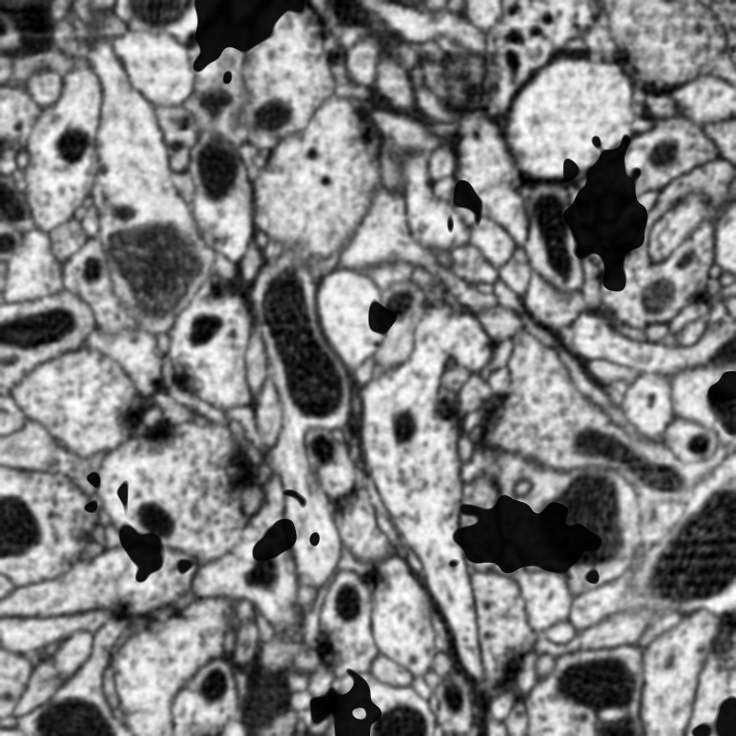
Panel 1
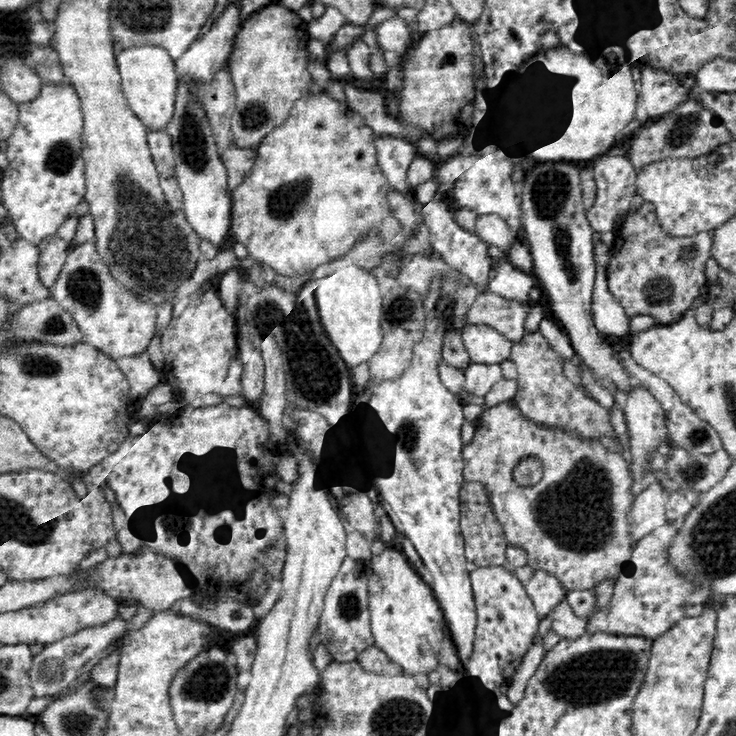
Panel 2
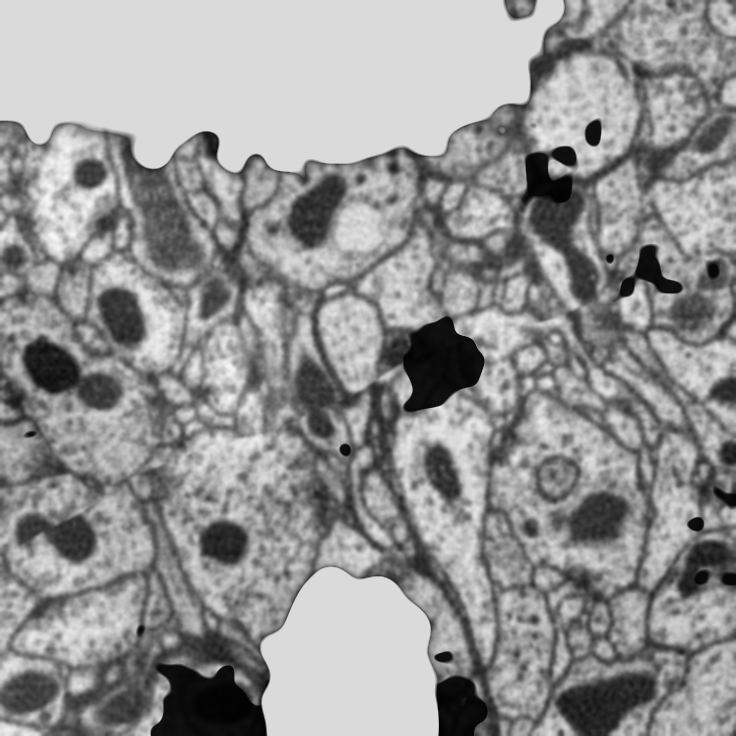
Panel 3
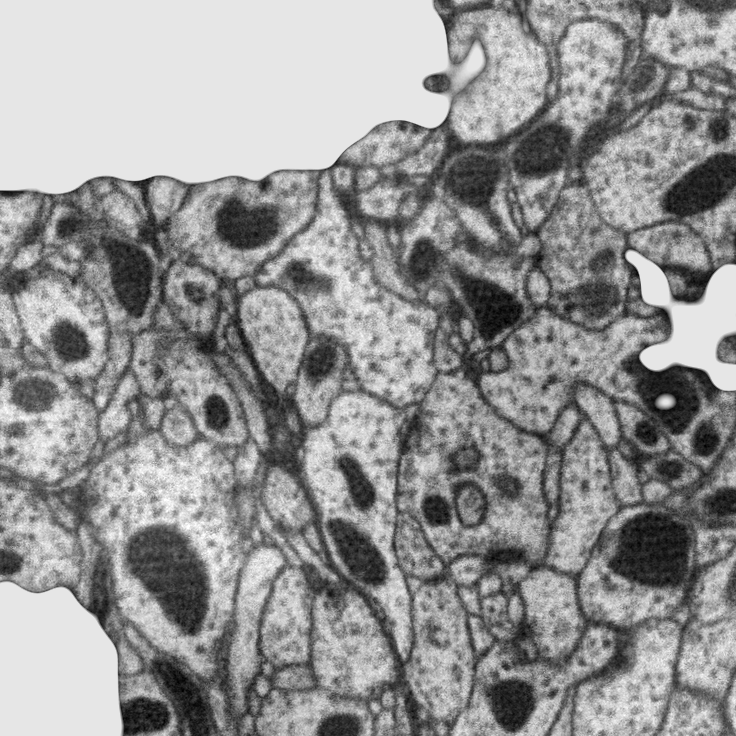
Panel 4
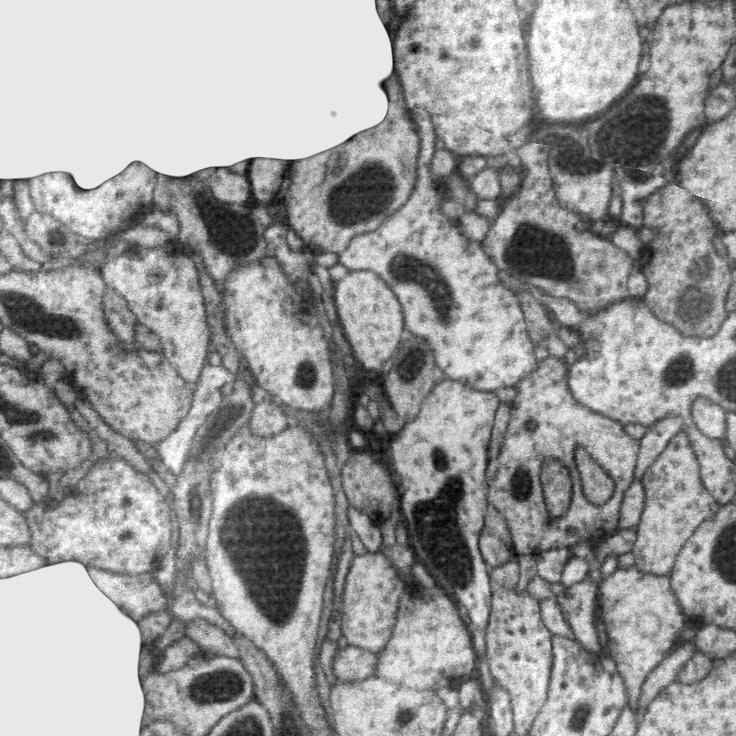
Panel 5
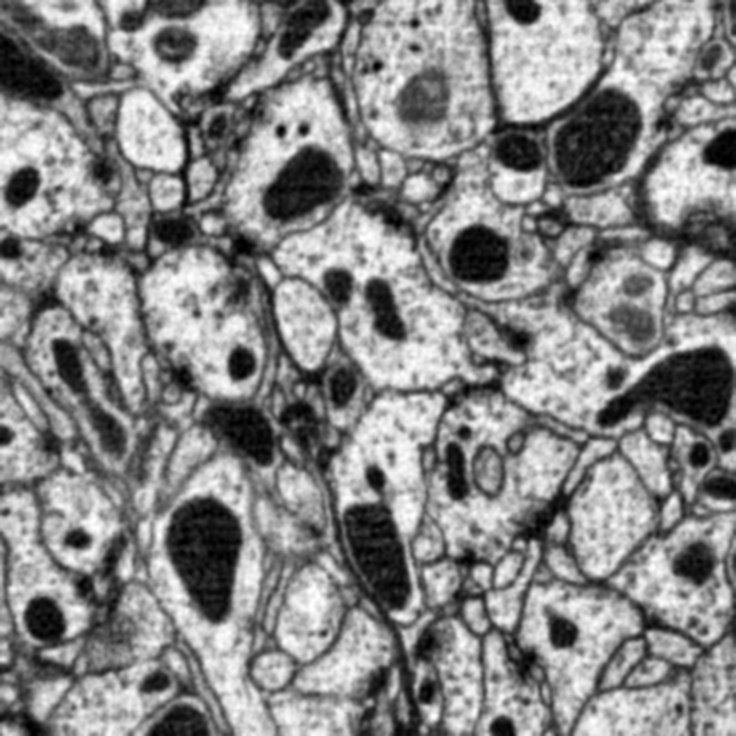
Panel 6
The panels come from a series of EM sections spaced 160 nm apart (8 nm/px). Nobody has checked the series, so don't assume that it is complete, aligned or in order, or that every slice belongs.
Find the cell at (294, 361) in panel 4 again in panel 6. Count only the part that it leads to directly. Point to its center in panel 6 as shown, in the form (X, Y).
(308, 326)

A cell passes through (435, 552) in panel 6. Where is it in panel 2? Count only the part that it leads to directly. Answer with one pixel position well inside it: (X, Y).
(485, 545)

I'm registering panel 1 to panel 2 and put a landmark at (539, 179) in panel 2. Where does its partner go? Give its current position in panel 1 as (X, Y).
(530, 186)

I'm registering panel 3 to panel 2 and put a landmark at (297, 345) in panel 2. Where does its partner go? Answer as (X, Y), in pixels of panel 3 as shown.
(308, 373)

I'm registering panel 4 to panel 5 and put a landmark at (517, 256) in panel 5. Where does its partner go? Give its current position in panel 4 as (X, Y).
(409, 266)

